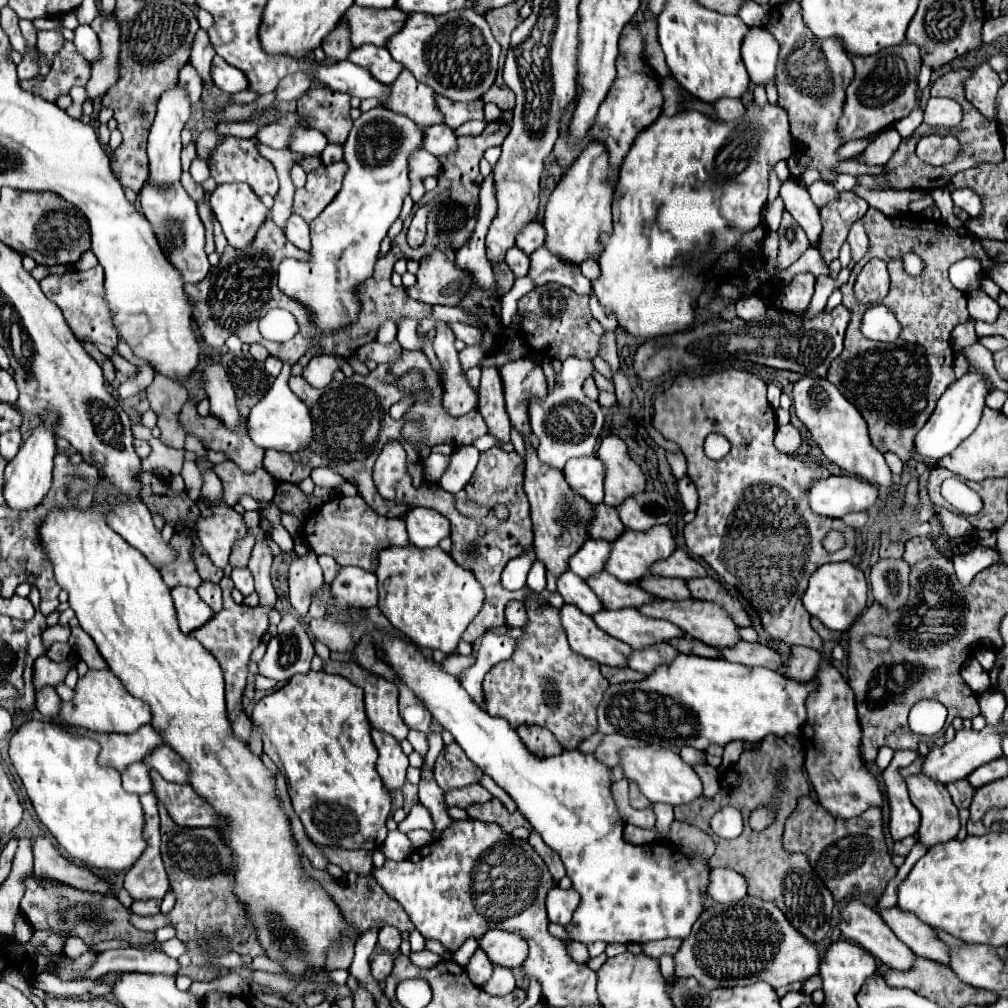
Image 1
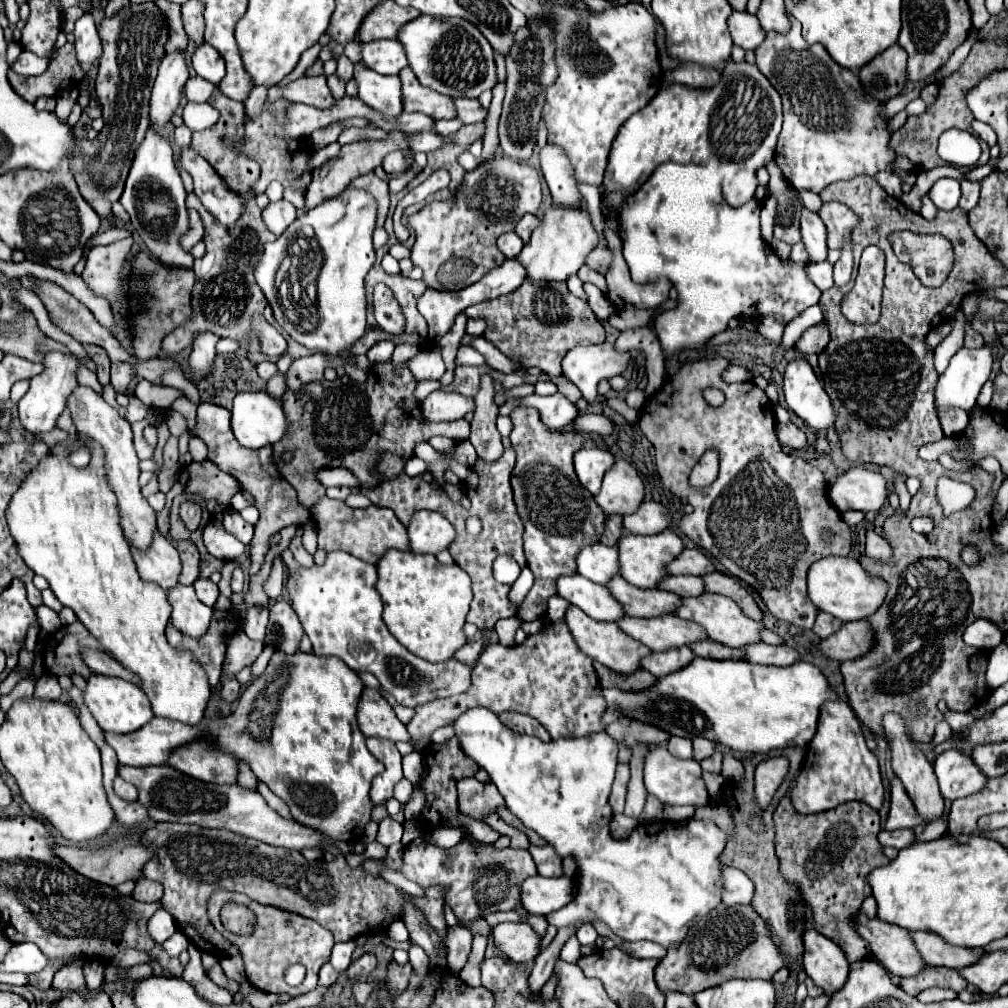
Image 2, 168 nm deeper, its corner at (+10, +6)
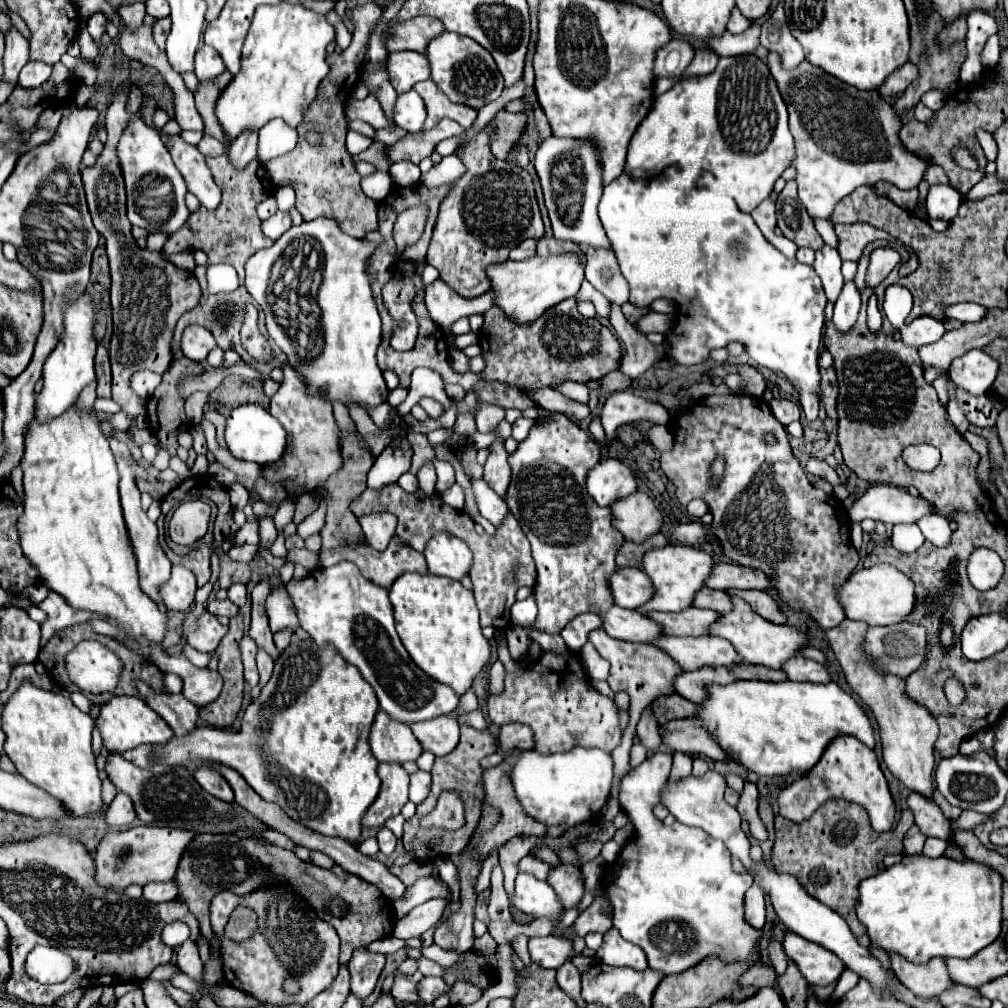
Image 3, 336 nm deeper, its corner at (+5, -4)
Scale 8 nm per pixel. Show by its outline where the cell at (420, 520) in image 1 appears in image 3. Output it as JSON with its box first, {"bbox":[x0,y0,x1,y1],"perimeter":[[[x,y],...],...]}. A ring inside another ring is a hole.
{"bbox":[424,534,472,580],"perimeter":[[[436,534],[426,550],[424,550],[430,574],[462,580],[468,576],[472,566],[472,552],[470,548],[456,536],[450,534]]]}

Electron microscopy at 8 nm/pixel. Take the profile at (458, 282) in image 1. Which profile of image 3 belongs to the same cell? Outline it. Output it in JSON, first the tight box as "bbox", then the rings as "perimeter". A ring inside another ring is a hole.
{"bbox":[428,124,544,298],"perimeter":[[[486,124],[476,136],[458,146],[456,156],[464,162],[466,172],[444,196],[428,248],[428,264],[436,266],[440,278],[462,298],[478,298],[488,292],[490,282],[486,278],[486,266],[504,262],[520,240],[540,238],[544,234],[530,174],[520,168],[518,176],[514,162],[494,158],[490,152],[490,130],[494,130],[494,124]]]}

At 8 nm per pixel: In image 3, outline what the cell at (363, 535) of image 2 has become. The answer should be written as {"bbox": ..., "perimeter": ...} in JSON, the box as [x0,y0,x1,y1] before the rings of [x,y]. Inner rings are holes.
{"bbox":[320,538,428,590],"perimeter":[[[394,538],[384,552],[376,552],[364,542],[358,548],[348,548],[348,550],[342,548],[342,550],[330,550],[320,554],[322,554],[322,566],[334,566],[342,560],[350,560],[360,568],[362,576],[366,576],[370,582],[386,590],[404,572],[428,574],[424,554],[418,554],[416,550],[396,542]]]}

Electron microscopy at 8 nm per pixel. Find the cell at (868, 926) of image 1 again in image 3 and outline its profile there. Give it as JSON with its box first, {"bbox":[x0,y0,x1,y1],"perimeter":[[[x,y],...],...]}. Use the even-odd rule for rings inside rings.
{"bbox":[890,954,954,1000],"perimeter":[[[890,954],[890,964],[900,982],[914,996],[924,1000],[938,998],[938,994],[954,984],[954,980],[948,976],[944,958],[932,958],[928,964],[912,964],[898,954]]]}

